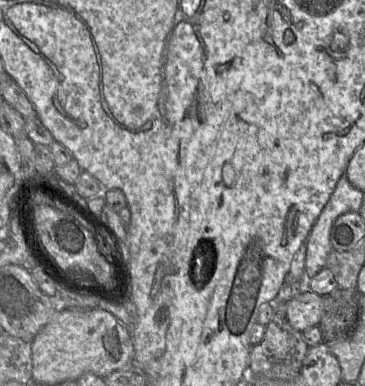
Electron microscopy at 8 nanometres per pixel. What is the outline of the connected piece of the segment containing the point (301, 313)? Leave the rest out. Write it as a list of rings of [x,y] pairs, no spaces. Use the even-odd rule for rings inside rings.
[[[304,290],[285,304],[289,324],[303,332],[313,326],[319,326],[323,314],[323,296]]]

